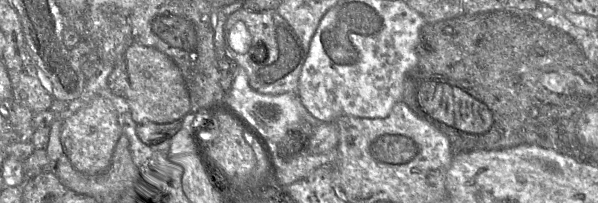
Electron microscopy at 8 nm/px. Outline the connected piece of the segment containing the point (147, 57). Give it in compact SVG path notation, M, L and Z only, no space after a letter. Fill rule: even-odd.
M134 41L125 51L124 59L129 79L126 100L137 124L181 120L191 111L190 97L182 73L166 54Z

